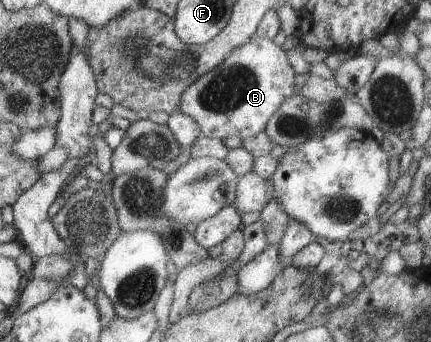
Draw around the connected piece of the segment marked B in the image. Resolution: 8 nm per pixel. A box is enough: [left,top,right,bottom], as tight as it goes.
[176,36,296,140]

